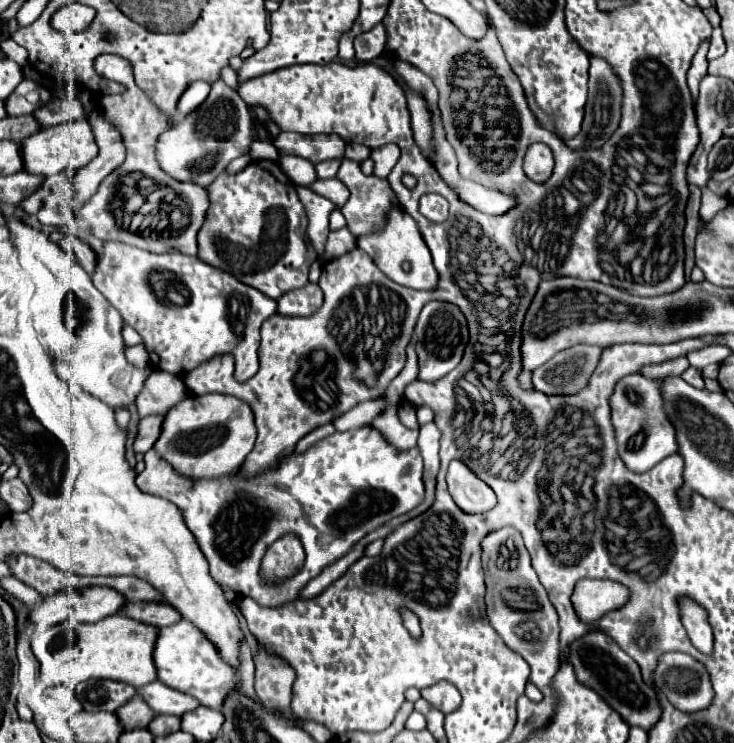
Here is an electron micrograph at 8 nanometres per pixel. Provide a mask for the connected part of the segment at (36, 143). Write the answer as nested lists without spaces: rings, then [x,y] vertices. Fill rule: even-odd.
[[[75,120],[69,124],[57,124],[51,128],[43,128],[37,134],[25,138],[21,142],[21,152],[25,156],[23,158],[25,170],[31,174],[43,174],[47,178],[47,176],[59,174],[67,168],[77,170],[77,168],[87,166],[99,154],[99,148],[97,148],[97,142],[93,138],[93,130],[91,130],[89,122],[87,120]]]

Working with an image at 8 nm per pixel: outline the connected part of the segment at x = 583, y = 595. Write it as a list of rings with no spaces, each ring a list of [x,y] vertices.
[[[589,580],[577,582],[571,602],[583,624],[593,624],[607,612],[617,610],[629,598],[629,590],[613,580]]]

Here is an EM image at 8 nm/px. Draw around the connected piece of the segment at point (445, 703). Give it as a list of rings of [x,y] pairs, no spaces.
[[[439,682],[439,684],[433,684],[425,690],[421,690],[421,696],[431,702],[433,706],[437,706],[437,710],[449,714],[453,710],[457,710],[457,706],[461,704],[461,694],[459,690],[449,684],[449,682]]]

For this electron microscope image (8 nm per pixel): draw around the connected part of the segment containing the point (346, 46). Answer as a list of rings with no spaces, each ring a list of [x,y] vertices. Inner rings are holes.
[[[347,32],[341,36],[341,42],[339,42],[339,58],[345,58],[345,60],[353,60],[355,58],[355,48],[353,48],[353,32]]]

